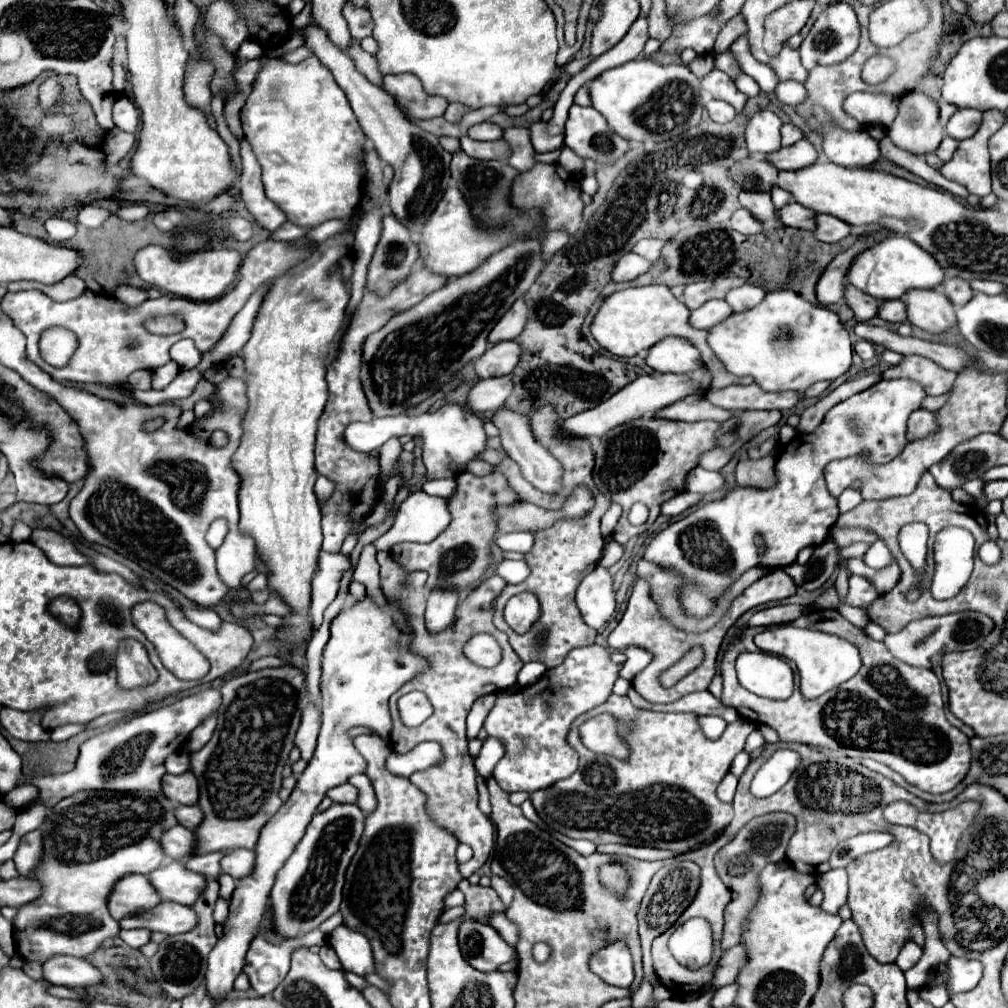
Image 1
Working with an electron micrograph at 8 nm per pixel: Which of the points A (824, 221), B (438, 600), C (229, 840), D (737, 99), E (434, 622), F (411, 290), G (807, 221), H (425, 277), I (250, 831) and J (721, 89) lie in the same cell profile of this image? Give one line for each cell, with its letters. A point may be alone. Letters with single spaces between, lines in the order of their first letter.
A
B E
C I
D J
F H
G

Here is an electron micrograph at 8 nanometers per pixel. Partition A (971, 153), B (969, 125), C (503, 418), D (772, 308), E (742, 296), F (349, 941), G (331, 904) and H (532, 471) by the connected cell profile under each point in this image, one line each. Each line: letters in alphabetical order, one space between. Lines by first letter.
A
B
C H
D
E
F
G

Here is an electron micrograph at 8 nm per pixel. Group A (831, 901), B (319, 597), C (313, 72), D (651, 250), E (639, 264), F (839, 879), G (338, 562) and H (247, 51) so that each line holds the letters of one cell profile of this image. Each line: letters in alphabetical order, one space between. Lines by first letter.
A F
B G
C
D
E
H

